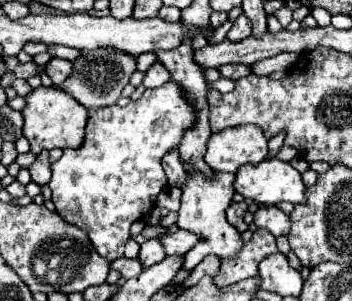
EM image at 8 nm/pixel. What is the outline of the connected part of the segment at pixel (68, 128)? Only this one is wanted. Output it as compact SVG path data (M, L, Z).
M40 86L32 90L24 100L26 100L26 106L22 108L22 116L24 116L22 130L34 154L40 154L42 150L52 150L52 148L78 148L82 144L88 112L70 94L58 90L56 86L48 86L48 88Z

